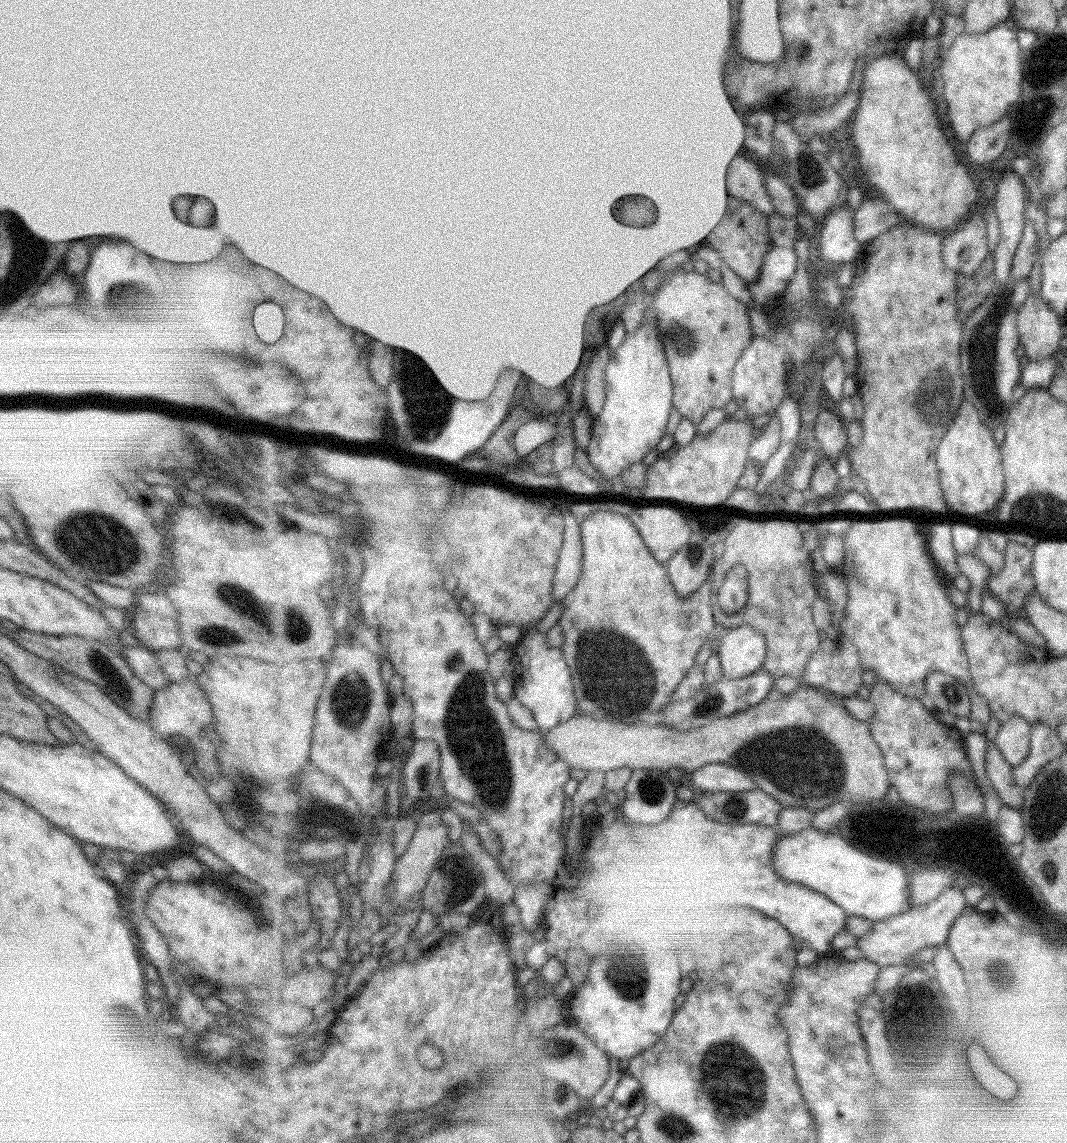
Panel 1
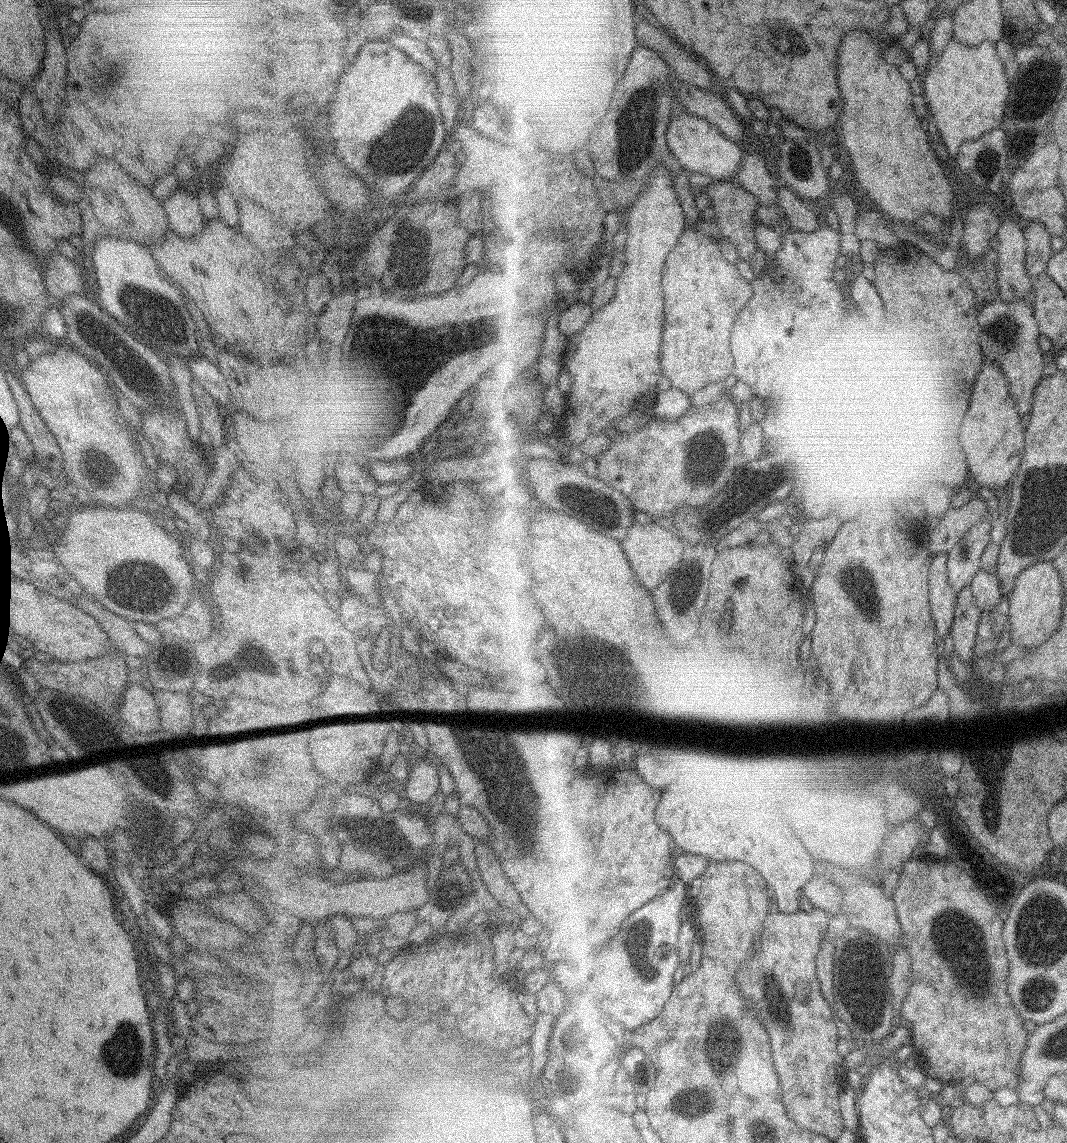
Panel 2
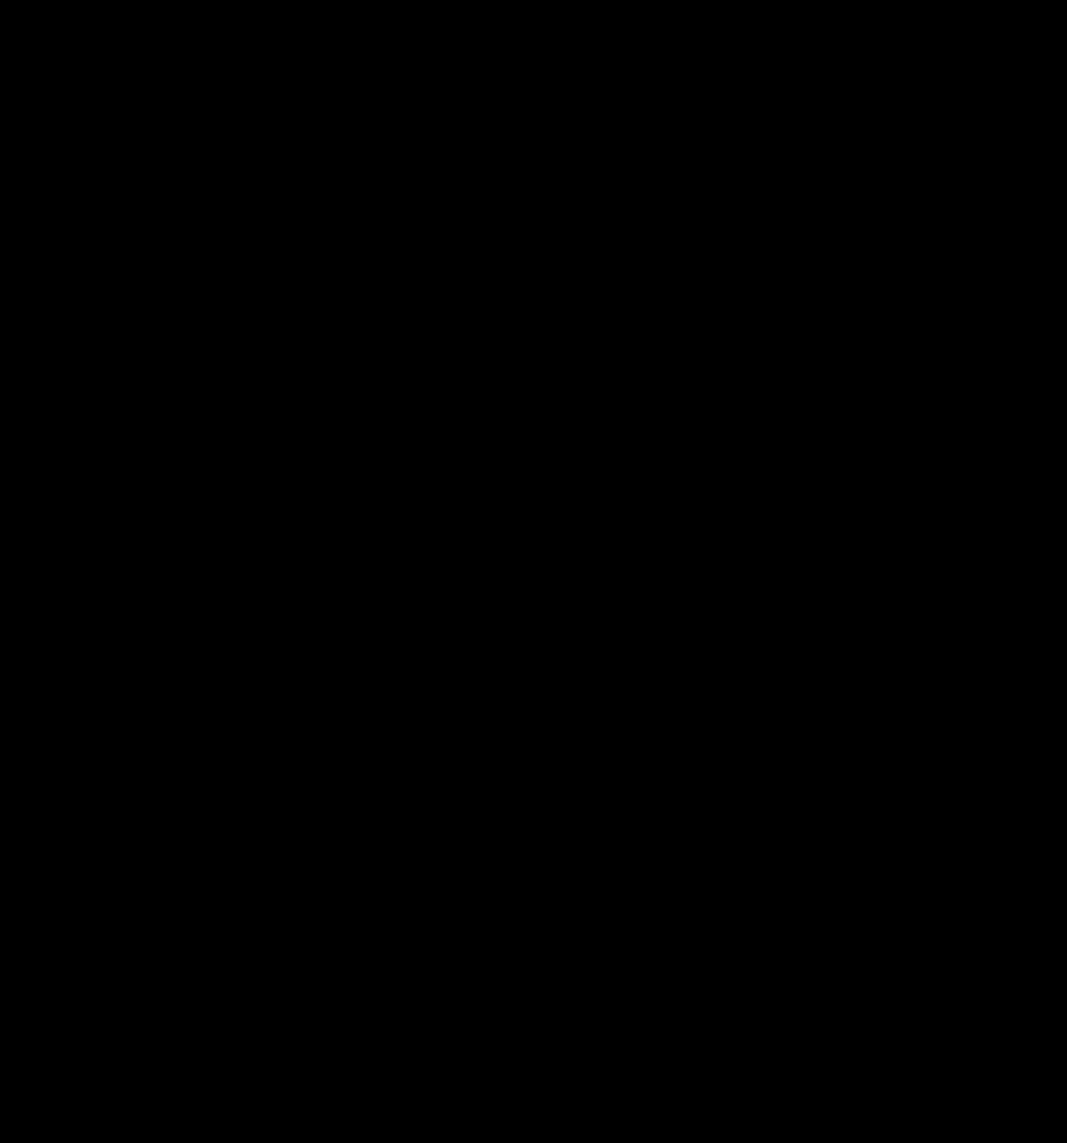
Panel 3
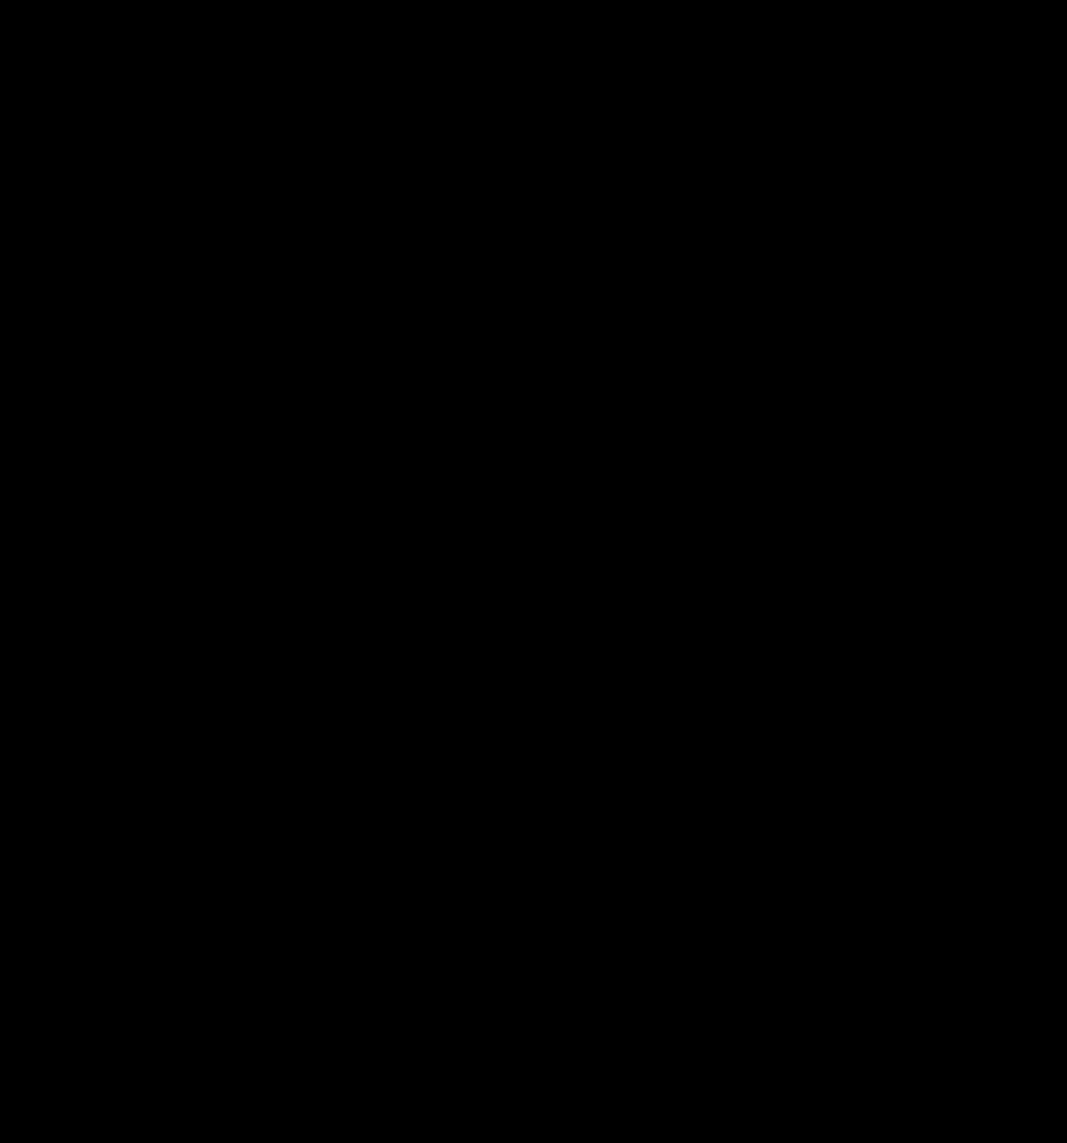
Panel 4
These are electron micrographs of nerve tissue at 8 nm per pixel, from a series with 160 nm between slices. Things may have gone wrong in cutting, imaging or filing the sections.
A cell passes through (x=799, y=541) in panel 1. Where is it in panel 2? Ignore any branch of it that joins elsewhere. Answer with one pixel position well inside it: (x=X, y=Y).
(x=769, y=604)

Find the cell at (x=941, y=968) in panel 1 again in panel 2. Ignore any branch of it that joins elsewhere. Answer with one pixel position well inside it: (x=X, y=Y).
(x=903, y=976)

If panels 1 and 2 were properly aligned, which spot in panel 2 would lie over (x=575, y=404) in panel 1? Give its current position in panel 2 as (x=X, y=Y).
(x=536, y=382)

